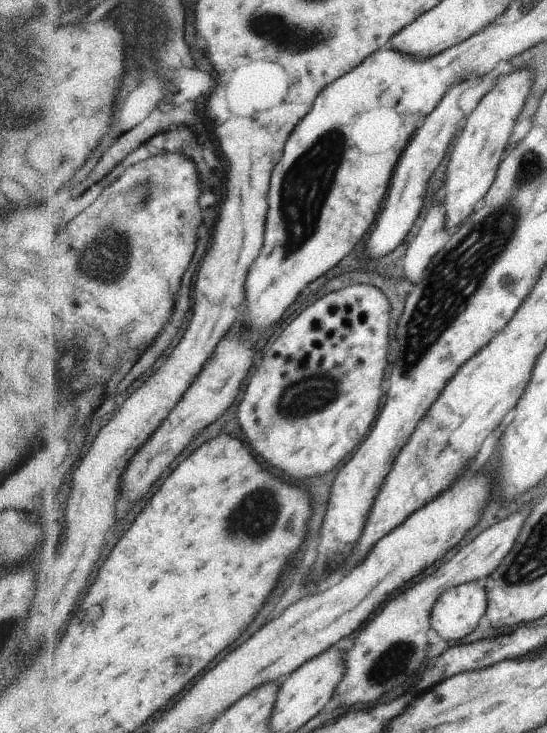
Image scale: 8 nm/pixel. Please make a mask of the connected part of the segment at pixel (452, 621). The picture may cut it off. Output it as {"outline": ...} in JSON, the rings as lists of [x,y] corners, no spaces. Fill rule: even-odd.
{"outline":[[[464,582],[442,593],[430,622],[436,634],[446,642],[456,642],[470,634],[489,610],[489,592],[478,582]]]}

